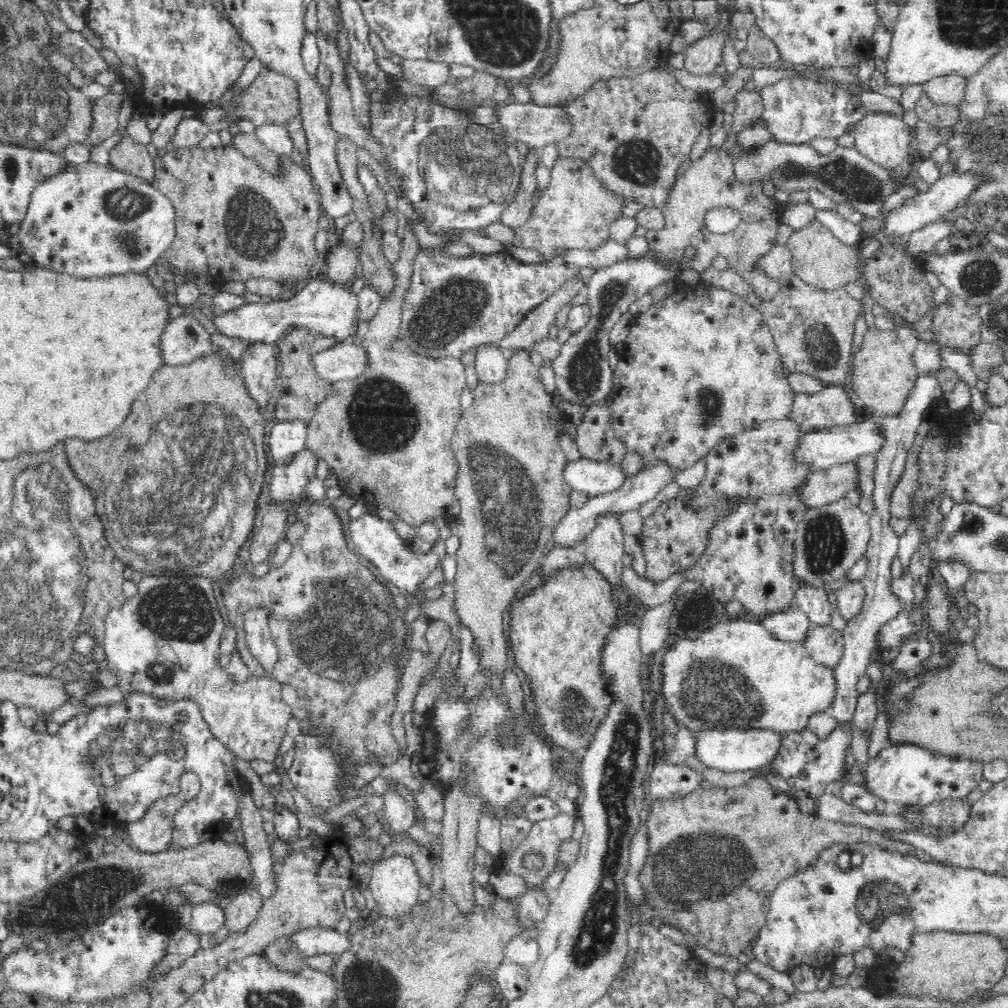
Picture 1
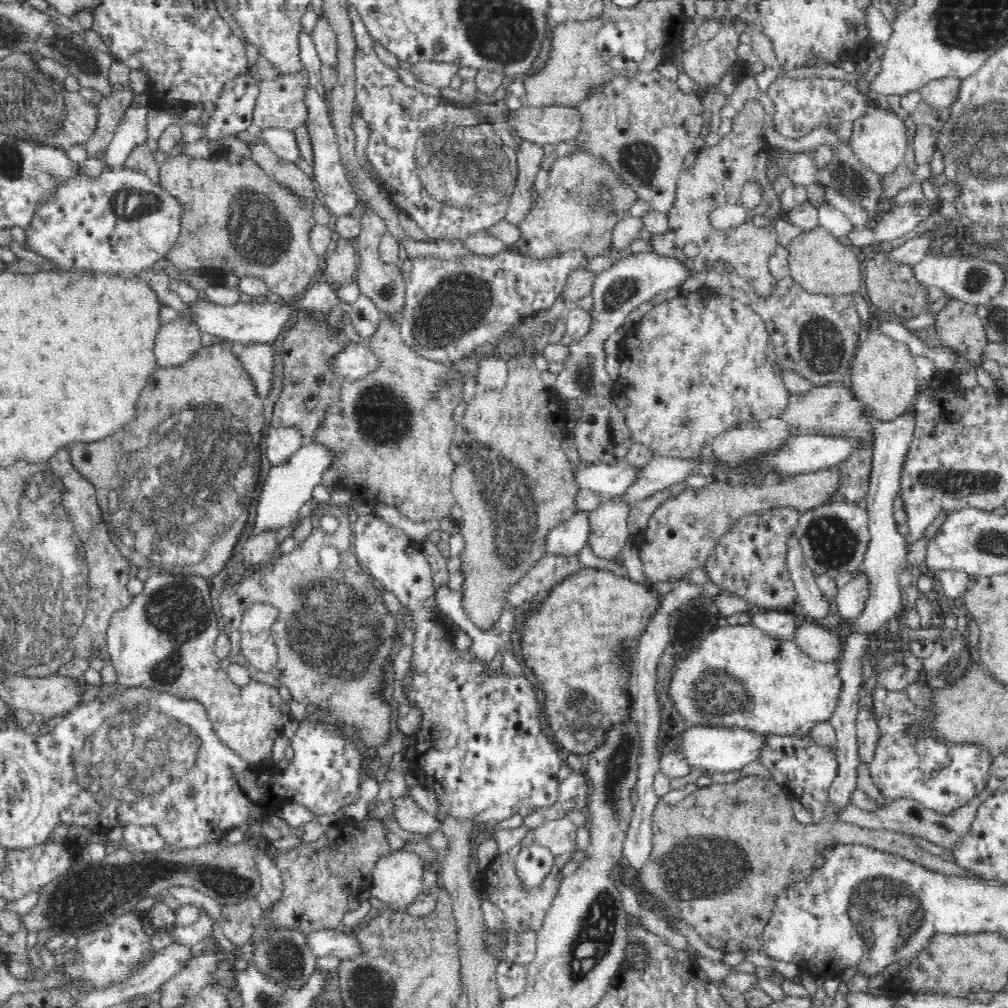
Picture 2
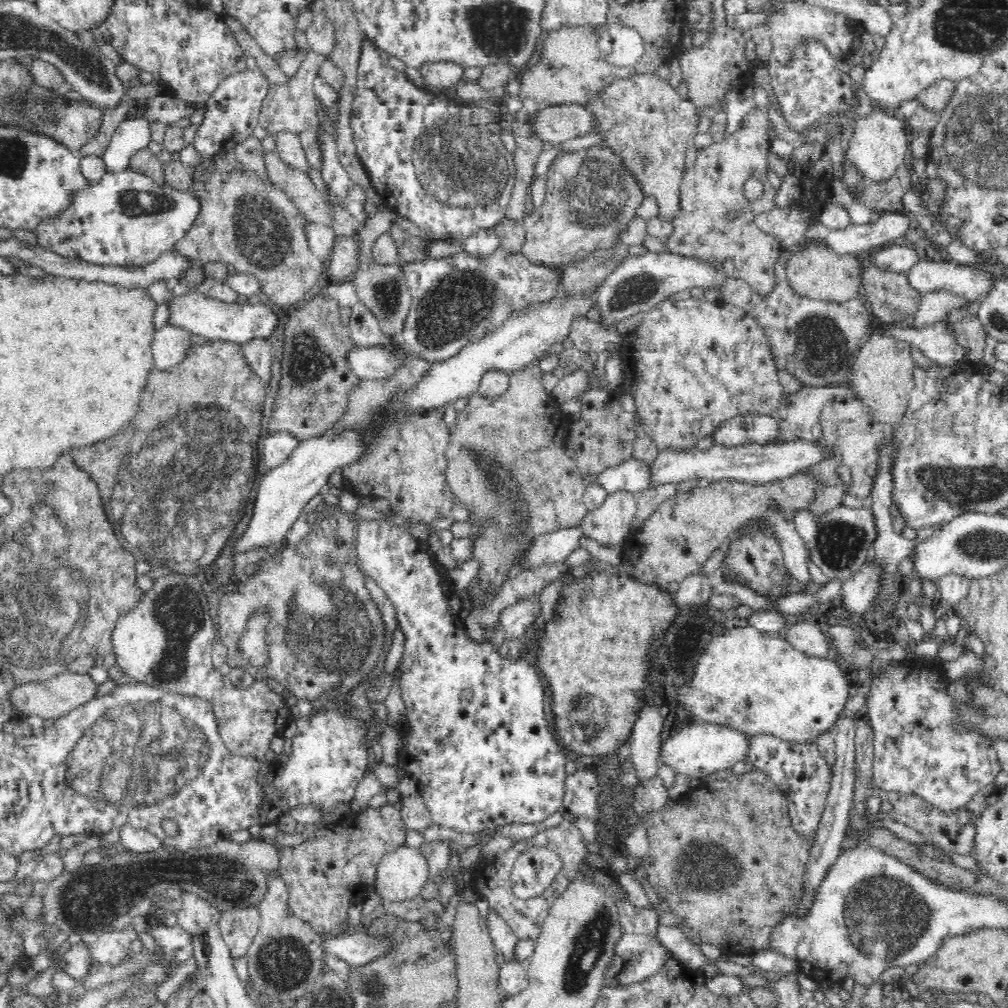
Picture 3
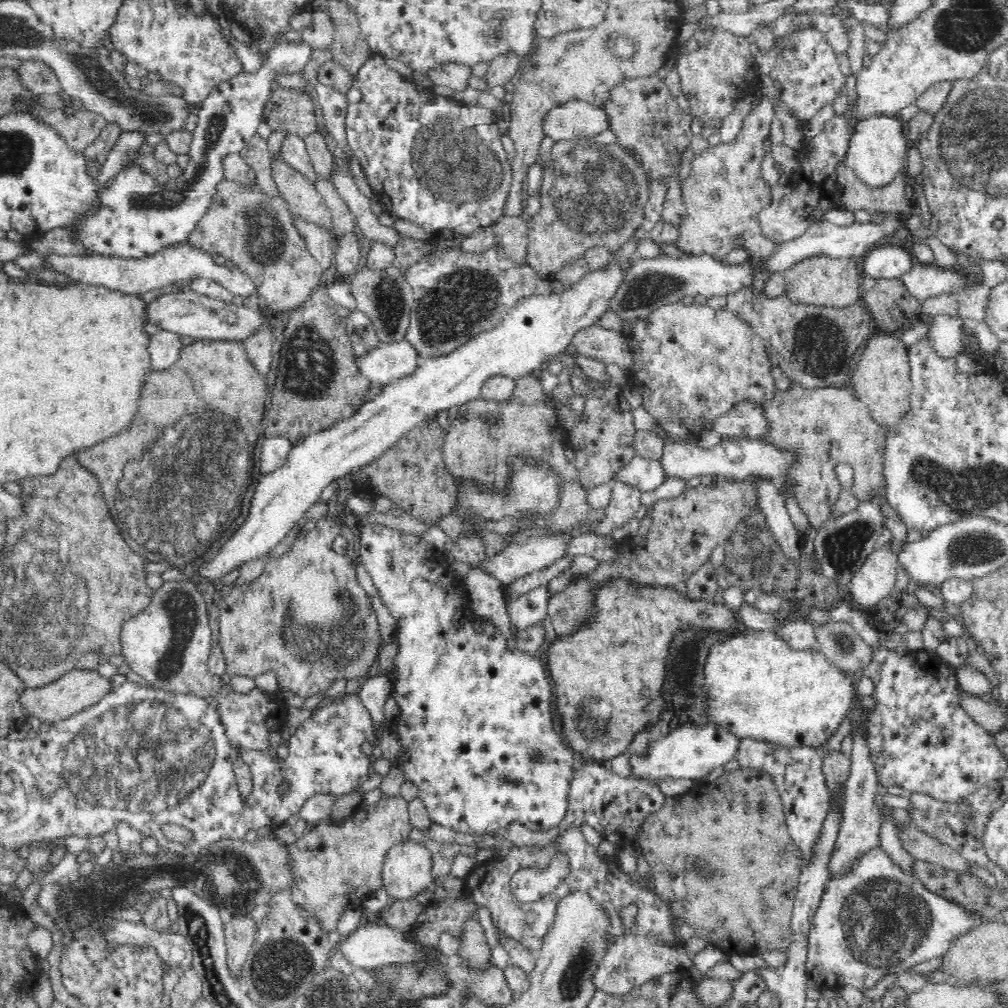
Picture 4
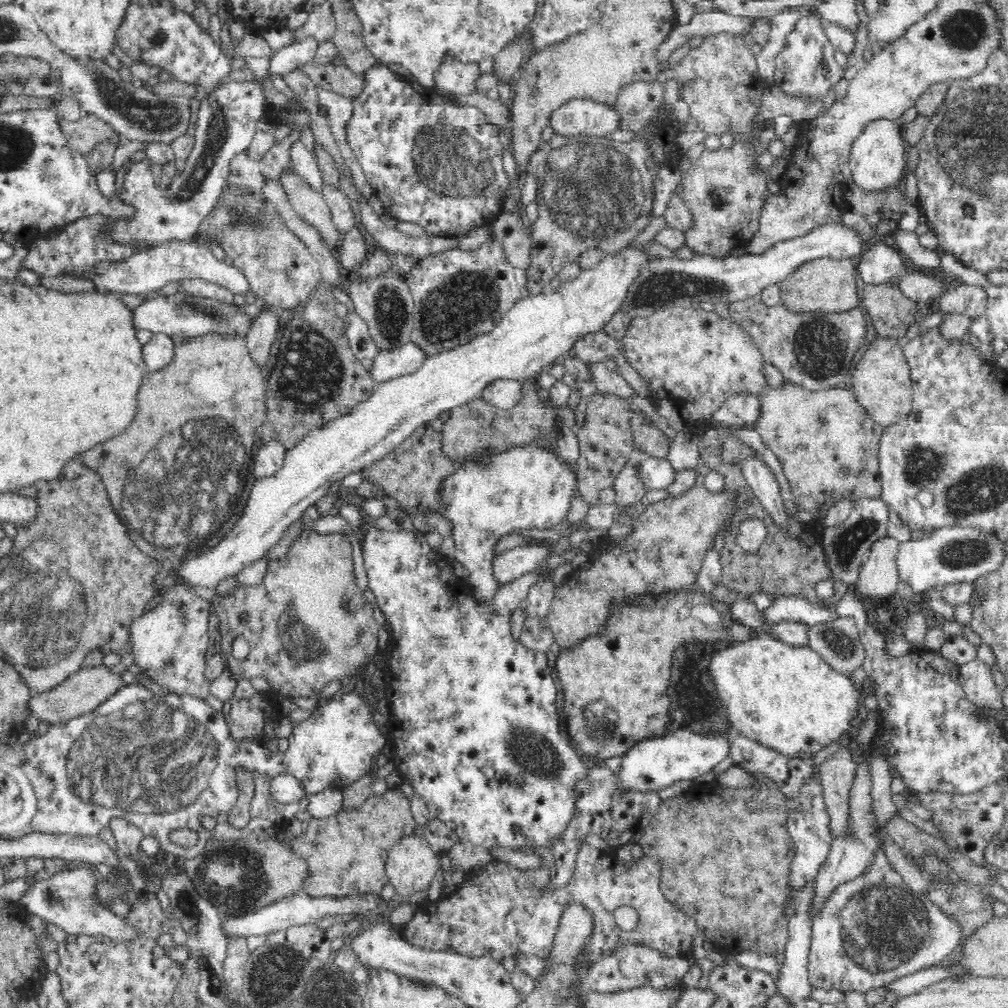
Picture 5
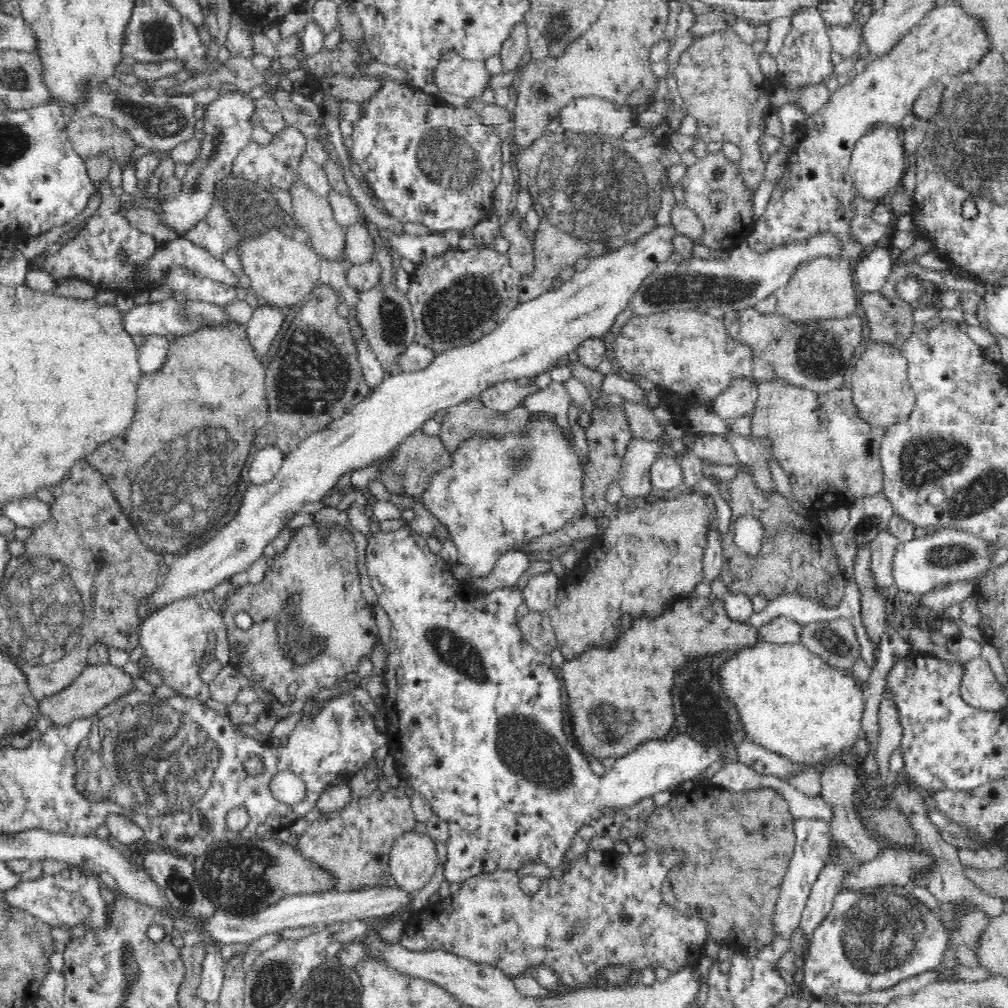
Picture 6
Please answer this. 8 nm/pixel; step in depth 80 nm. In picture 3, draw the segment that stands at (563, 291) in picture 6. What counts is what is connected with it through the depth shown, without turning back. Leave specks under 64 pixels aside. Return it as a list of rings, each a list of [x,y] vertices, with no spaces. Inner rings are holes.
[[[594,293],[580,294],[564,298],[554,298],[550,302],[542,302],[532,309],[512,315],[496,333],[490,334],[480,342],[466,346],[456,357],[450,360],[432,364],[431,374],[404,398],[404,405],[408,409],[432,409],[442,405],[453,404],[456,400],[470,398],[477,393],[486,369],[502,369],[512,372],[528,363],[537,363],[556,343],[562,343],[570,332],[570,324],[576,315],[586,315],[594,308]],[[345,433],[338,438],[321,435],[301,441],[294,453],[281,465],[268,469],[260,476],[256,489],[253,515],[247,528],[234,542],[232,550],[247,551],[254,545],[276,546],[286,536],[298,520],[303,508],[326,487],[330,475],[339,472],[346,463],[356,462],[363,455],[363,437],[355,433]]]

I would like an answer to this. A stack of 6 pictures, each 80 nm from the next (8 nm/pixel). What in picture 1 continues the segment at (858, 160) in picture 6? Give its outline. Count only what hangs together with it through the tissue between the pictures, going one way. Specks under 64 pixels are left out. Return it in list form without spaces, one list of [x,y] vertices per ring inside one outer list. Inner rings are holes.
[[[869,111],[854,127],[852,134],[861,157],[894,169],[905,162],[910,144],[910,128],[902,119]]]

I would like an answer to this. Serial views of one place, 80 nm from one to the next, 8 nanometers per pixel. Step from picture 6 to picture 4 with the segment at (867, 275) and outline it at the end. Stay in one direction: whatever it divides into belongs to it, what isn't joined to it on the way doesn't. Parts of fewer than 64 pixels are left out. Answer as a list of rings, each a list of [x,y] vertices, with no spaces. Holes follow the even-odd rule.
[[[882,245],[866,254],[862,259],[864,274],[872,277],[901,277],[916,263],[910,251],[897,245]]]

